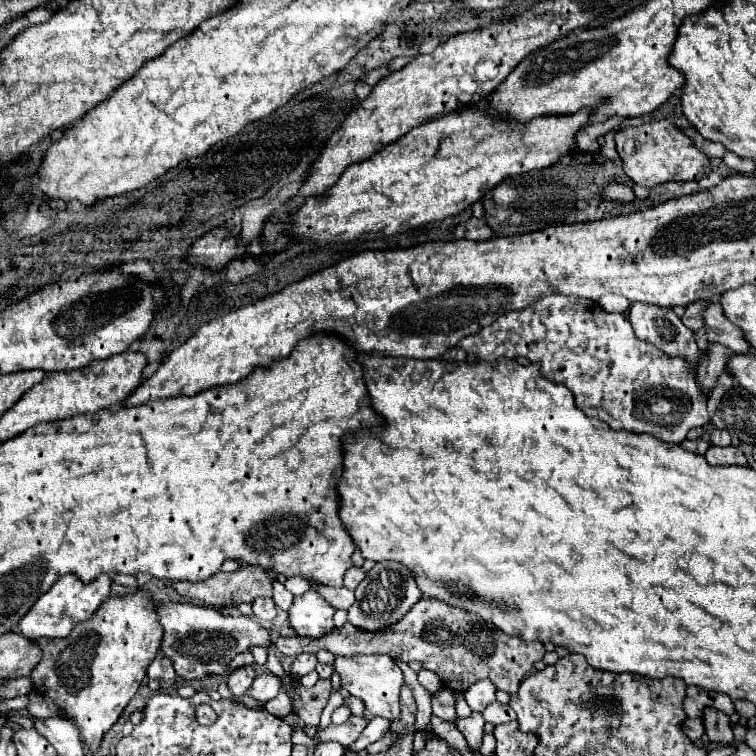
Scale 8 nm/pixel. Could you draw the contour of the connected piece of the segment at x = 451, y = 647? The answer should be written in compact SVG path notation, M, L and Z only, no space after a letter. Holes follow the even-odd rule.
M420 599L398 623L380 629L380 631L364 631L346 623L342 629L334 629L324 635L324 639L304 639L304 637L280 637L274 641L280 653L284 655L300 655L300 653L316 653L318 649L326 649L334 655L372 655L384 653L392 659L402 659L406 663L420 661L426 669L434 671L444 679L444 687L462 693L466 687L480 679L490 679L498 689L514 695L520 687L520 681L534 669L534 663L544 657L544 647L540 641L522 641L510 635L504 635L492 623L484 623L480 617L472 617L462 609L444 605L432 599ZM368 635L368 641L366 641Z

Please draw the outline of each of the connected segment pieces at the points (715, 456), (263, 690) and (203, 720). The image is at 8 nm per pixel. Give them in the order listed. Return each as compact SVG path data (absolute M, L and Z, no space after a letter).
M712 445L706 451L706 461L710 465L746 465L746 457L740 449L736 447L716 447Z
M266 673L266 675L258 675L254 679L254 683L246 691L246 695L250 695L252 699L264 699L264 703L266 703L266 701L270 701L270 699L274 699L278 695L280 687L282 687L280 679L276 675Z
M202 704L197 707L196 712L196 719L201 725L209 726L212 725L216 721L216 713L214 710L206 704Z

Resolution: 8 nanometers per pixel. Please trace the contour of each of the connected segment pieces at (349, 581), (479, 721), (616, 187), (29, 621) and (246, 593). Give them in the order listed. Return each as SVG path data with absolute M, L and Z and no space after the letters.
M358 567L348 569L348 571L346 571L346 577L344 577L344 587L348 587L348 589L356 589L364 577L366 577L364 569L358 569Z
M472 713L470 717L456 717L454 721L456 729L466 737L470 749L478 749L482 745L482 735L484 735L484 719L482 713Z
M610 183L604 187L602 195L606 199L616 199L616 201L622 201L622 203L630 203L634 199L634 191L626 185L620 185L620 183Z
M64 575L64 579L58 579L50 591L46 591L34 605L28 615L18 623L20 633L34 641L40 637L68 637L68 633L82 621L90 619L98 607L110 597L110 585L112 579L108 575L100 575L100 579L94 579L92 583L80 583L76 575Z
M248 565L248 567L240 567L232 573L224 573L218 571L216 575L204 579L204 581L180 581L174 583L174 589L196 601L196 603L206 603L210 607L230 607L230 605L240 605L240 603L252 603L252 599L256 597L272 597L272 577L258 565Z

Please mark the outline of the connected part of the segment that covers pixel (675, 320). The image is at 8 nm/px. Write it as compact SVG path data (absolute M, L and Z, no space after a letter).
M632 303L630 307L632 329L638 339L656 343L670 357L684 357L692 365L700 359L700 349L694 341L694 333L680 321L680 317L668 307Z

